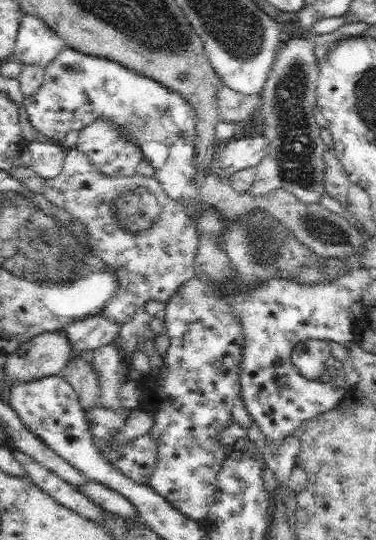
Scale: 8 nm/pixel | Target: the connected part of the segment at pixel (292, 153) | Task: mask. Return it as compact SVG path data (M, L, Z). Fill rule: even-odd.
M293 38L281 45L280 54L275 58L274 64L270 68L268 80L261 97L261 110L263 110L263 121L257 116L252 120L258 120L264 126L265 138L270 143L269 153L261 159L256 166L257 173L253 185L247 192L253 196L260 196L276 189L286 189L290 191L299 201L309 205L319 204L325 195L325 180L323 174L326 173L326 162L324 154L326 153L325 144L321 140L320 126L315 118L316 92L318 89L319 66L315 58L315 42L309 38Z

